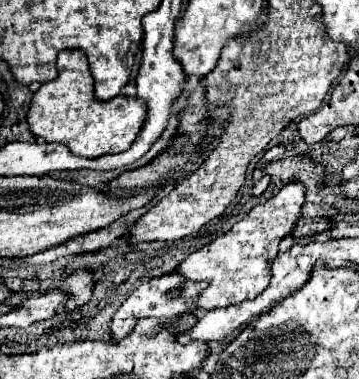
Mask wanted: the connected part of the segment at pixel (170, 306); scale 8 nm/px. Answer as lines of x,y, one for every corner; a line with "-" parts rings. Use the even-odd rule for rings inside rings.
171,272
171,274
163,274
159,278
153,278
149,282
145,282
143,286
139,286
125,302
123,306
117,310
117,314
113,316
113,340
121,340
125,336
129,336
133,332
133,326
141,320
141,318
165,318
165,324
162,328
157,328
152,334
160,332
162,329
171,328
171,320
185,316
185,314
195,314
197,306
193,306
193,302
197,302
197,294
201,290
205,290
209,282
189,282
185,278
181,278
181,274
-
173,290
179,290
177,296
169,296

